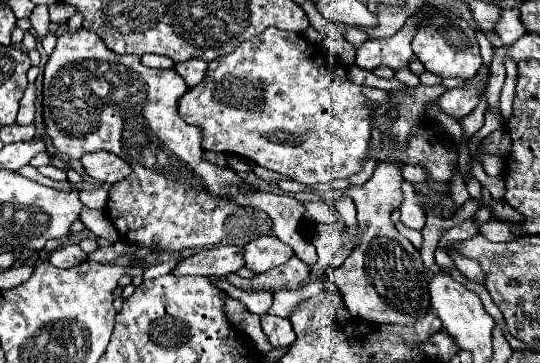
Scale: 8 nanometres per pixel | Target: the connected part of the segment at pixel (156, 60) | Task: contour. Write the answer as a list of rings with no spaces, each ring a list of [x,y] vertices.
[[[142,55],[142,61],[148,65],[148,67],[160,67],[160,69],[170,69],[174,67],[174,61],[164,57],[164,55]]]

